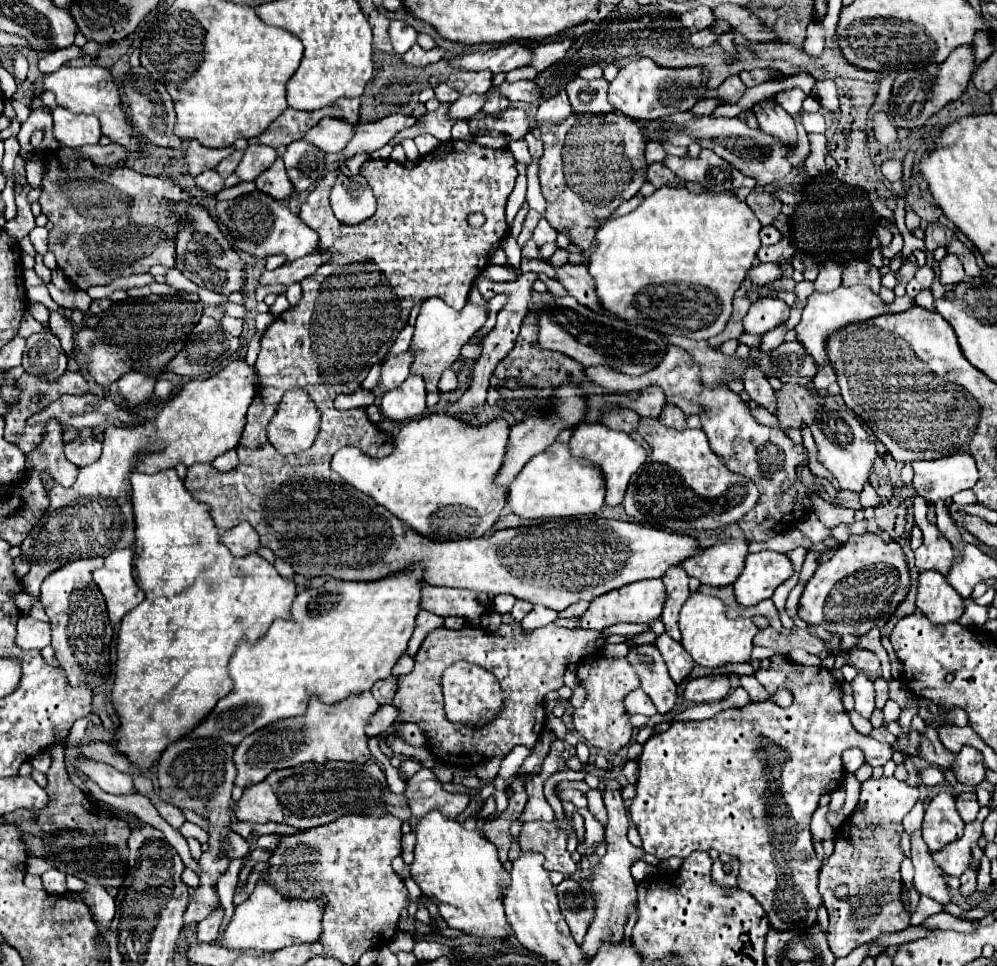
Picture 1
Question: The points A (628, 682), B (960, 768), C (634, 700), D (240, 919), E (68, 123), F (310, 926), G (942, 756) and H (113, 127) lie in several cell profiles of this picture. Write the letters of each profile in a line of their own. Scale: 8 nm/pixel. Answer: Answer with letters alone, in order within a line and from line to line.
A
B
C
D F
E
G
H

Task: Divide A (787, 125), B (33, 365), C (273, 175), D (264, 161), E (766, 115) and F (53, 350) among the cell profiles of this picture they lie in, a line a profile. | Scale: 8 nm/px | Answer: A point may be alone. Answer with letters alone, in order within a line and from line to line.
A E
B F
C
D

